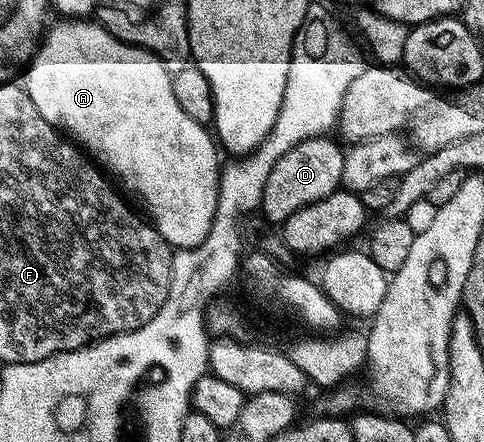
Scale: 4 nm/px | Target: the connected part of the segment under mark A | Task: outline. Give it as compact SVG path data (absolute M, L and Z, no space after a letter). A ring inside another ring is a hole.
M61 20L61 23L53 31L51 30L44 35L43 41L38 45L23 74L24 88L31 96L31 104L35 104L35 108L39 108L39 116L43 116L43 120L47 120L47 124L56 126L58 131L68 135L82 151L91 155L92 161L102 171L108 172L114 179L117 177L143 205L149 206L148 221L153 223L153 227L161 233L163 240L167 240L170 246L177 250L186 250L192 246L203 244L203 240L207 240L215 220L223 161L221 162L220 156L217 155L219 146L214 135L206 127L191 120L191 116L187 116L187 112L183 112L179 100L175 100L173 74L161 63L156 54L151 53L150 50L142 50L140 46L131 46L128 42L121 42L111 32L103 29L100 22L96 20Z

